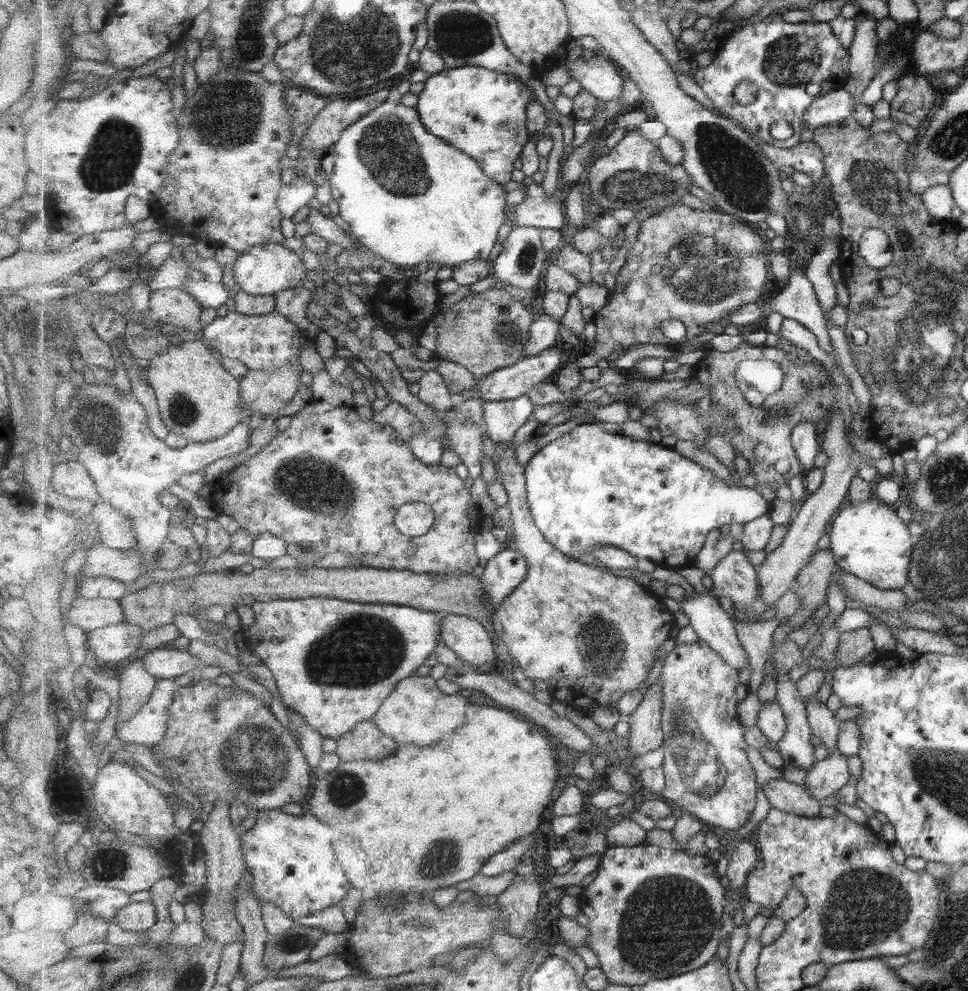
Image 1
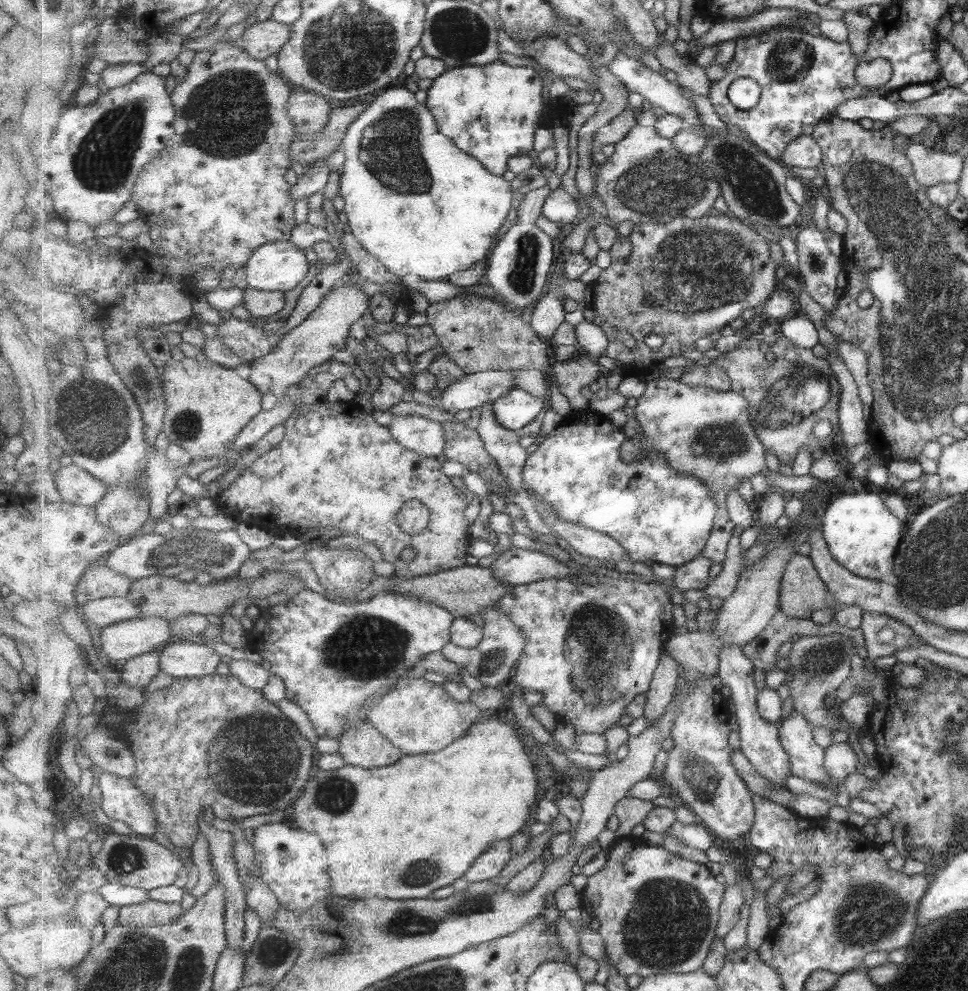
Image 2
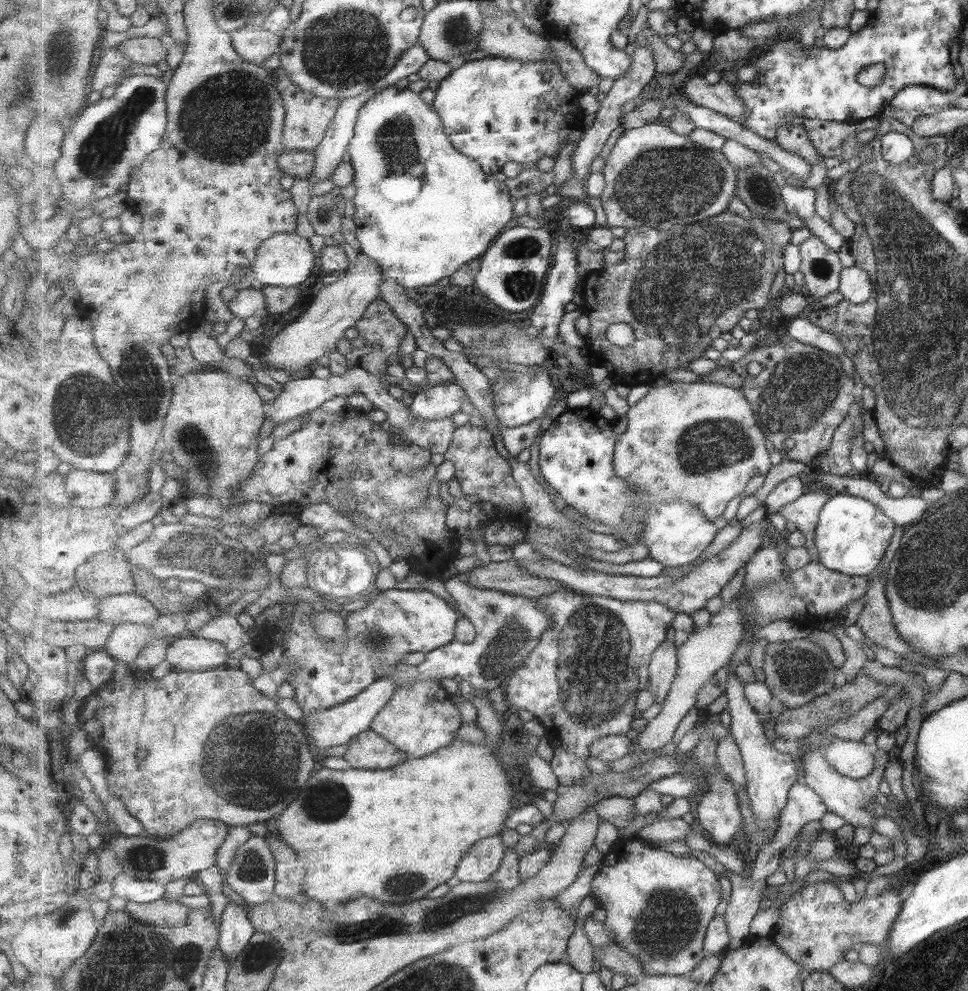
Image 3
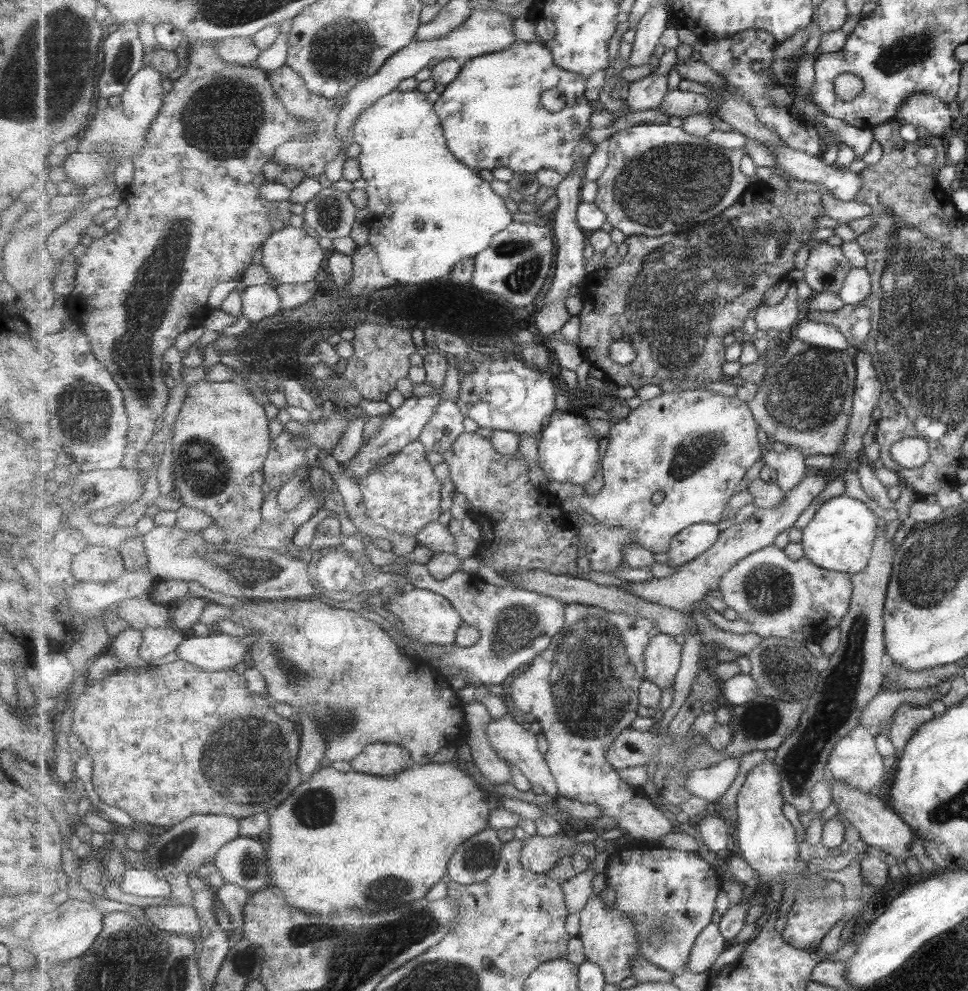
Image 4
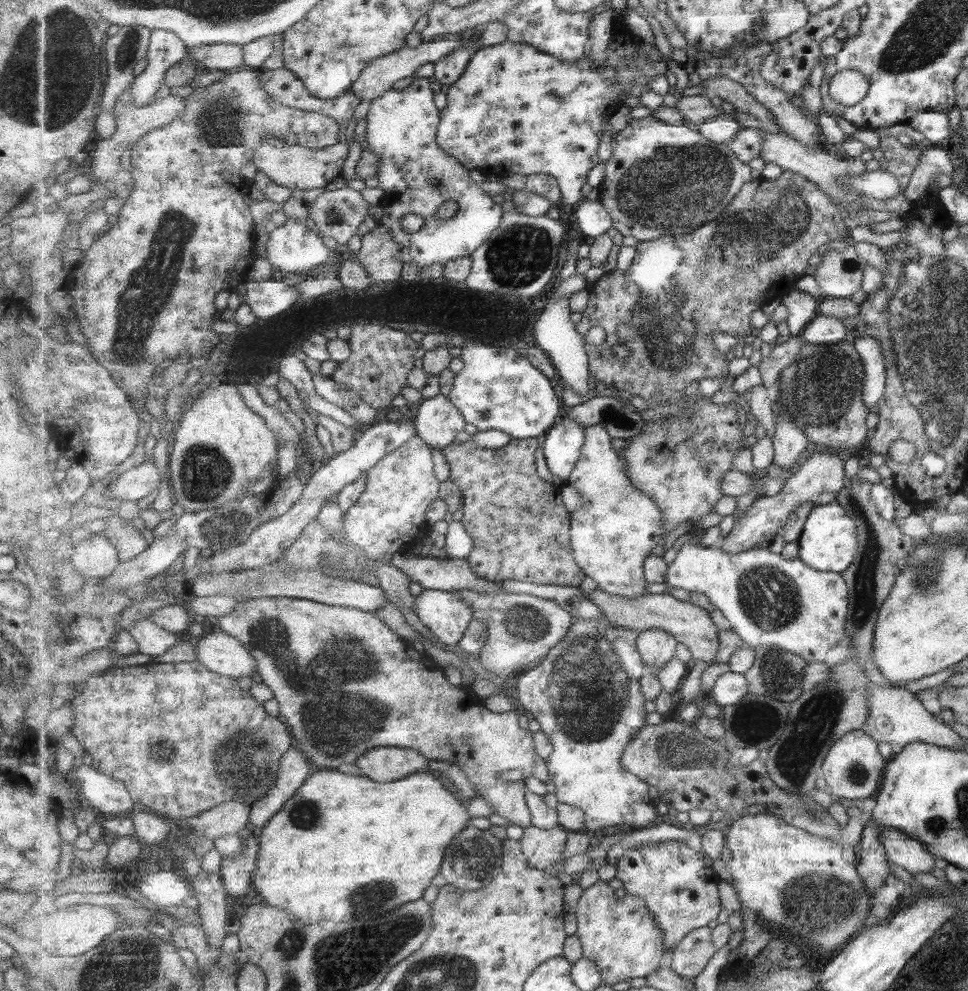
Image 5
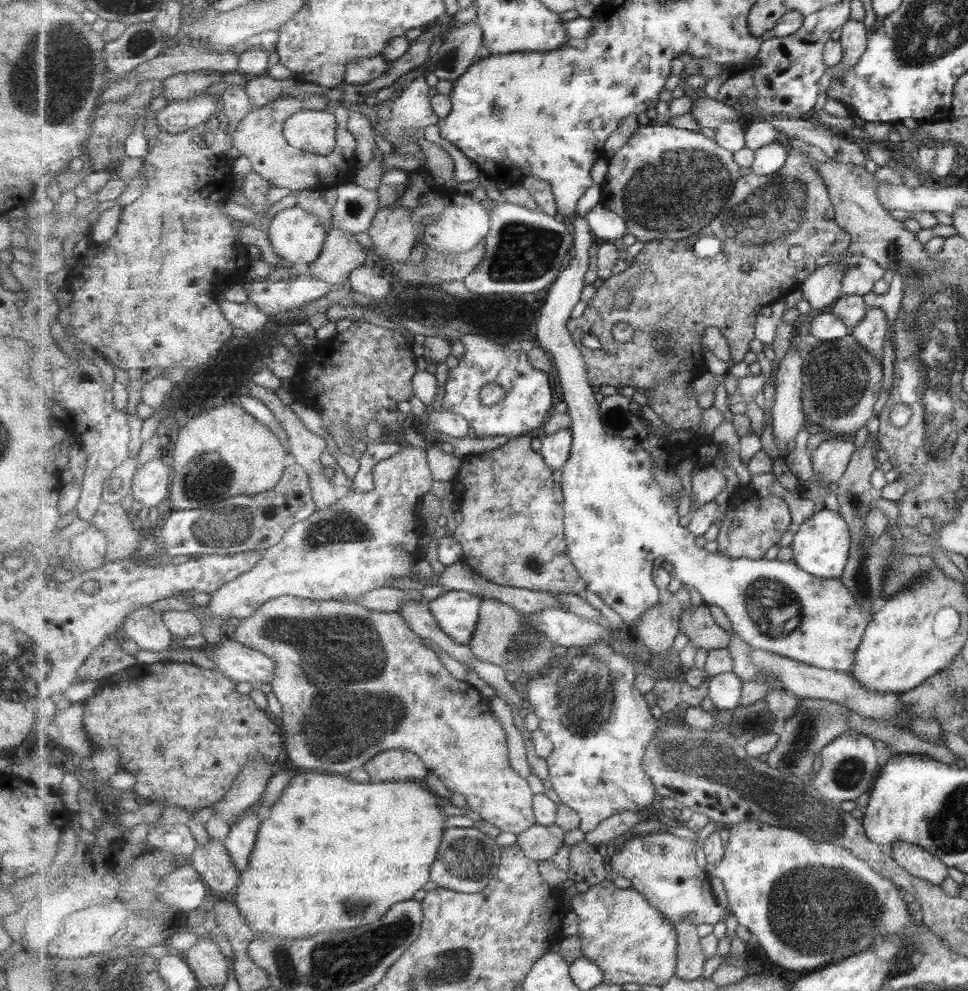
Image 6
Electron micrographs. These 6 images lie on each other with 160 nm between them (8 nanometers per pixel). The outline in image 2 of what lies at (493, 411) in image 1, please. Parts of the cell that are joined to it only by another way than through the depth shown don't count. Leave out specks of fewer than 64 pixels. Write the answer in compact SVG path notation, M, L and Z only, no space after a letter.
M514 388L495 404L498 421L509 430L521 431L545 412L548 401L533 396L522 388Z

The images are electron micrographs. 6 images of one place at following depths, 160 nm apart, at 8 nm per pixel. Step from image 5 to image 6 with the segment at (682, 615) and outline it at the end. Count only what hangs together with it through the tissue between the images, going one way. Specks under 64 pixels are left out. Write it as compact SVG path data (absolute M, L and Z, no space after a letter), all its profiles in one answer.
M706 604L685 609L681 616L680 633L694 647L706 651L728 648L731 644L731 634L714 621L712 610Z

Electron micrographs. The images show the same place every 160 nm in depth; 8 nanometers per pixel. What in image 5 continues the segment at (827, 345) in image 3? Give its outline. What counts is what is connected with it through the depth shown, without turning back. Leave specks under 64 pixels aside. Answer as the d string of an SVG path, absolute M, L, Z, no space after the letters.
M819 313L806 326L801 335L807 343L825 345L843 341L845 334L846 330L841 319Z

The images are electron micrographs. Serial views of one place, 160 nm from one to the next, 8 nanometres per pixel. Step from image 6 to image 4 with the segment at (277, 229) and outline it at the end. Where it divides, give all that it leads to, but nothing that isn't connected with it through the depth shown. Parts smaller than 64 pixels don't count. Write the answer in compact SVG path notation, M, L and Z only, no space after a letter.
M289 225L283 230L275 231L269 240L262 247L262 264L267 271L269 271L269 277L271 280L281 284L304 284L311 283L315 280L320 280L322 277L323 260L325 260L325 249L319 246L319 242L314 237L309 236L304 229L295 228L295 226Z

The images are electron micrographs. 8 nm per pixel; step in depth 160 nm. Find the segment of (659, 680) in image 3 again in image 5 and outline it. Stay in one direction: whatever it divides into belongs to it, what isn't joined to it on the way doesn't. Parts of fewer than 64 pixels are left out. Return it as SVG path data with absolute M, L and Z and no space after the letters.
M651 628L639 634L637 648L649 670L657 670L663 669L666 664L675 659L677 643L675 636L661 628Z

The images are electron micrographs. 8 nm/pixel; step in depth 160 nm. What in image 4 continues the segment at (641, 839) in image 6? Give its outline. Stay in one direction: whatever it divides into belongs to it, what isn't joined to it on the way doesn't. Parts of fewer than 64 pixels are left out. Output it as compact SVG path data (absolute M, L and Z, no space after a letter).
M631 847L613 848L605 867L605 882L616 893L615 907L632 920L640 954L659 968L675 975L686 970L693 947L715 914L715 898L722 891L722 881L716 869L697 851L654 848L639 850Z

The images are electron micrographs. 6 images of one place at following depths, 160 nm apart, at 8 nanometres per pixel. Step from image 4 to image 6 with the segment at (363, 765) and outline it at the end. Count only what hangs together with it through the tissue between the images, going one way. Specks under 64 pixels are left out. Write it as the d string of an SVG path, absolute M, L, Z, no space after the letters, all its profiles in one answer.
M391 749L381 752L364 769L369 774L371 783L388 783L397 781L421 782L429 776L430 770L415 752Z

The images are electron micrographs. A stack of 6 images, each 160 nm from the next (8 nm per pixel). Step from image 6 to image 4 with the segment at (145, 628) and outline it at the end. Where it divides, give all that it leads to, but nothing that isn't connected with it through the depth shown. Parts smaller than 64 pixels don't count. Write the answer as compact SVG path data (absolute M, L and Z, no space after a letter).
M174 627L149 628L142 631L143 642L139 650L139 659L143 663L151 663L157 658L165 658L167 654L176 652L184 644L185 636Z

